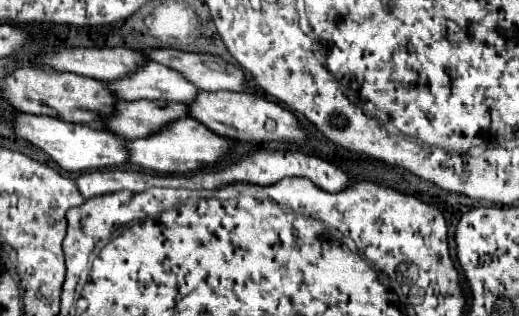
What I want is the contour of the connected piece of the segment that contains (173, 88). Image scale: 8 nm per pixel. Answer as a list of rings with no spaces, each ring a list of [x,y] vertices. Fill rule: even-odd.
[[[148,62],[130,74],[130,78],[108,82],[106,88],[110,92],[120,94],[120,100],[166,100],[166,102],[192,102],[196,98],[198,88],[190,84],[182,74],[172,68],[160,66],[156,62]]]

